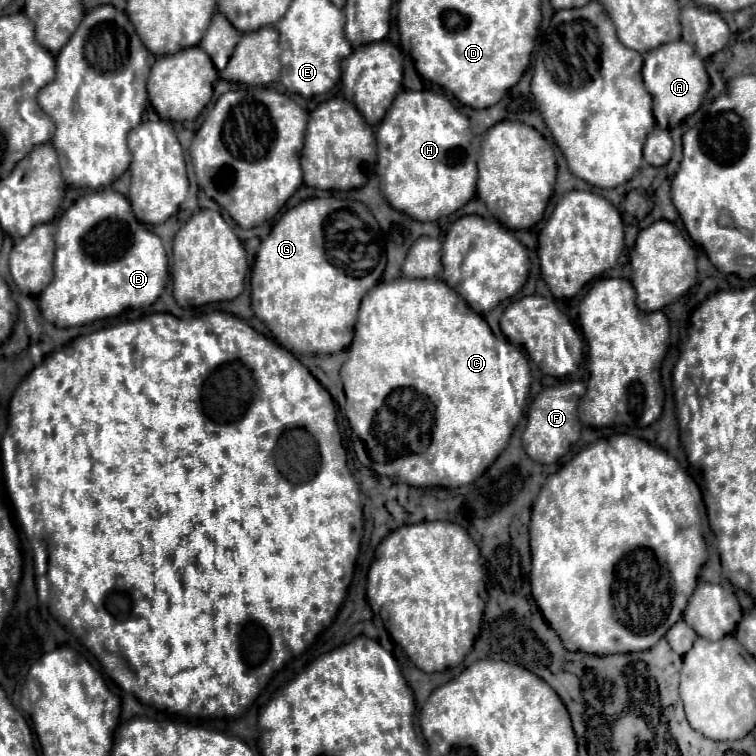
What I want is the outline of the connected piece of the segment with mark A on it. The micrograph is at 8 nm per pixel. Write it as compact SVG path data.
M683 40L663 44L645 54L643 82L645 82L647 92L653 98L653 116L657 120L657 126L667 128L667 130L677 126L687 116L695 114L709 88L705 62L695 54L695 48Z

